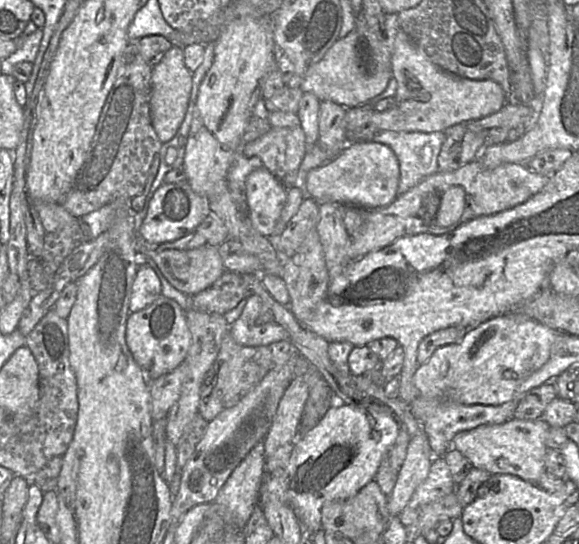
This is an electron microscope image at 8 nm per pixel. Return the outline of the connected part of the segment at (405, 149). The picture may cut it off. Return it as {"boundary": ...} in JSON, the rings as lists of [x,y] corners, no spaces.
{"boundary":[[[383,131],[373,136],[372,142],[389,146],[398,159],[400,177],[397,197],[438,171],[438,156],[445,140],[445,131]]]}

